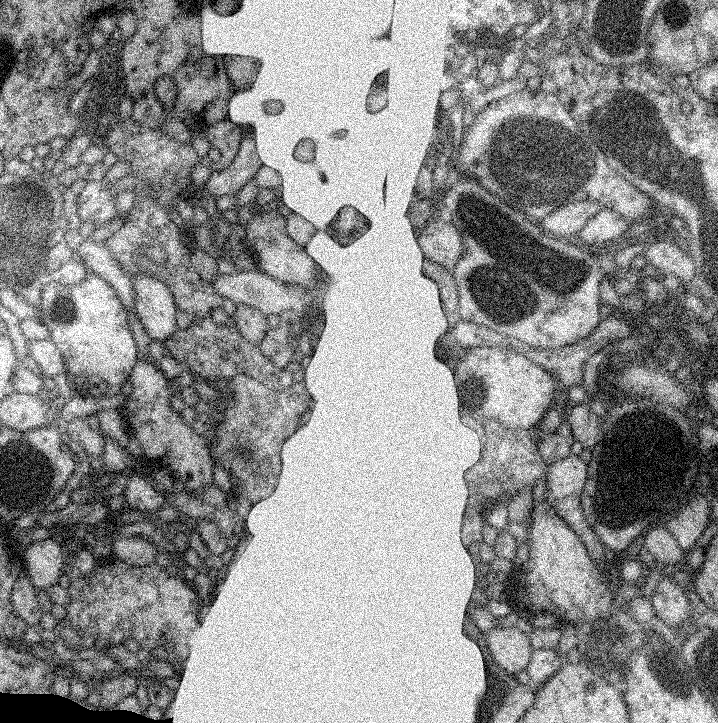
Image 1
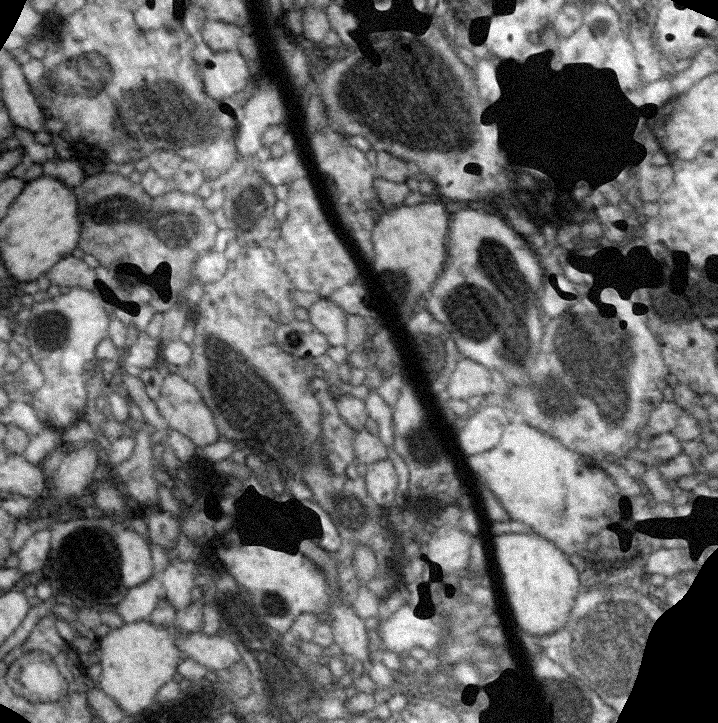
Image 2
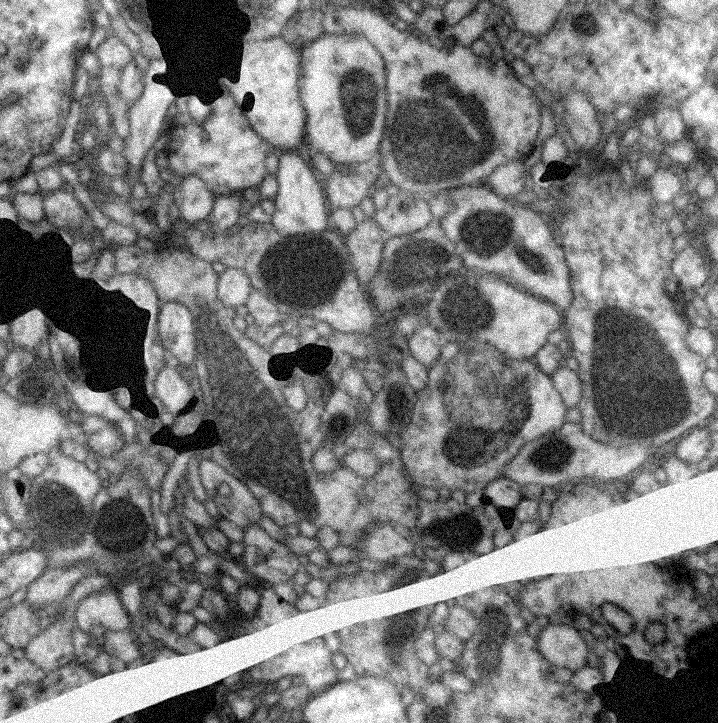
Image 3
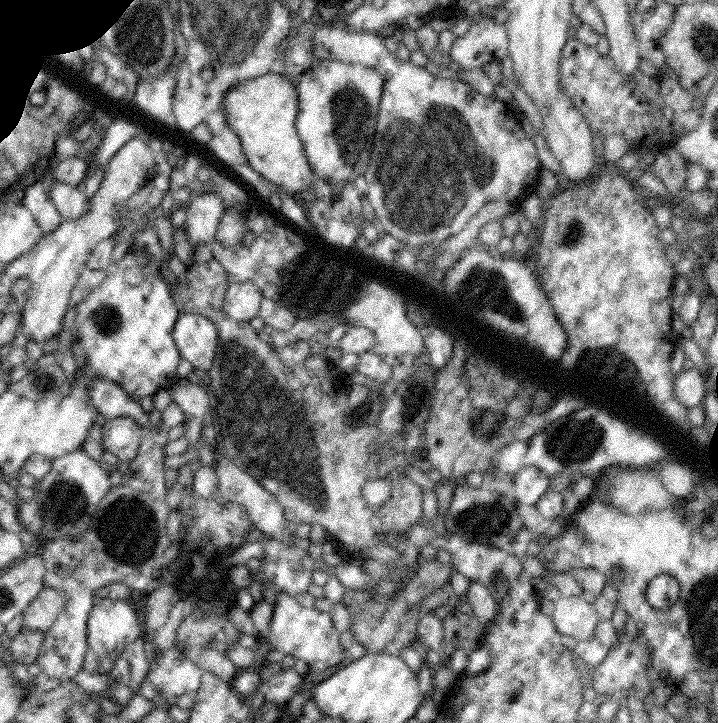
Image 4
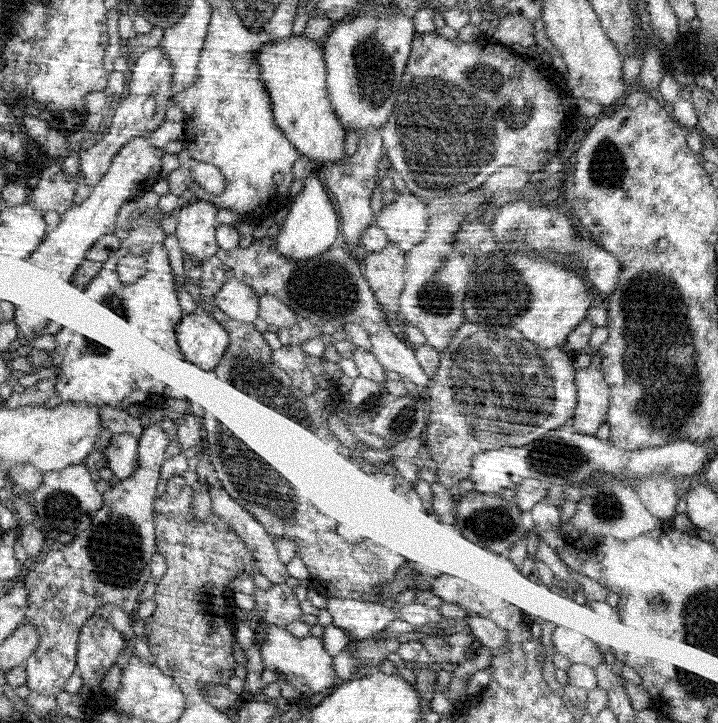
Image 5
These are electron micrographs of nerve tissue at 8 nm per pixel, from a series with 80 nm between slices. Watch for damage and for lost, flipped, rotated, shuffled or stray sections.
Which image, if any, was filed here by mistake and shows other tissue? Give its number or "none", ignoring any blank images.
none

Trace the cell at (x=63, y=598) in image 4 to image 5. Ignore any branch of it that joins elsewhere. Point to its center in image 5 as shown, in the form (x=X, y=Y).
(x=24, y=642)

